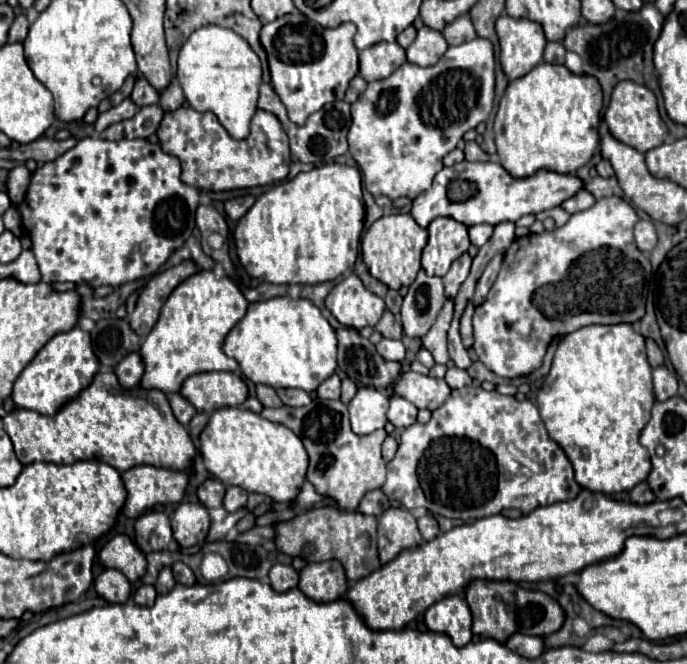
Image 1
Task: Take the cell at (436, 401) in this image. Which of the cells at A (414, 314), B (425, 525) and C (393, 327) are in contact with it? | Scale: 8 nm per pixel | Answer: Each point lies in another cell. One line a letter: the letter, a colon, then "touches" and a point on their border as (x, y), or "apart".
A: apart
B: apart
C: apart

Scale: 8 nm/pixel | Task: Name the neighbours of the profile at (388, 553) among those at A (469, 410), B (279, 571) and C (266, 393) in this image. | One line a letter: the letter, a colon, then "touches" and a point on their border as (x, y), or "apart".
A: touches (404, 507)
B: apart
C: apart

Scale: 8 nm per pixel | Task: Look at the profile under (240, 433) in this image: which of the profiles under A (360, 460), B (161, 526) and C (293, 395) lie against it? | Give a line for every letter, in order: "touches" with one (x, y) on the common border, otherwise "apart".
A: touches (294, 434)
B: apart
C: apart

